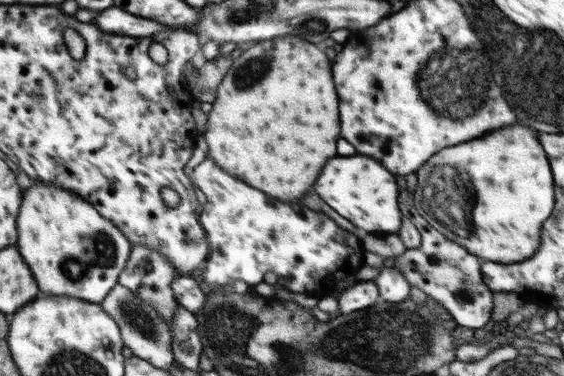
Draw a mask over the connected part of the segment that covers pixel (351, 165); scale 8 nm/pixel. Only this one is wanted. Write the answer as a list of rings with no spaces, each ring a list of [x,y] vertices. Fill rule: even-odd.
[[[336,156],[324,166],[314,190],[330,208],[366,232],[387,235],[400,230],[403,216],[398,208],[398,184],[378,160],[362,156]]]

